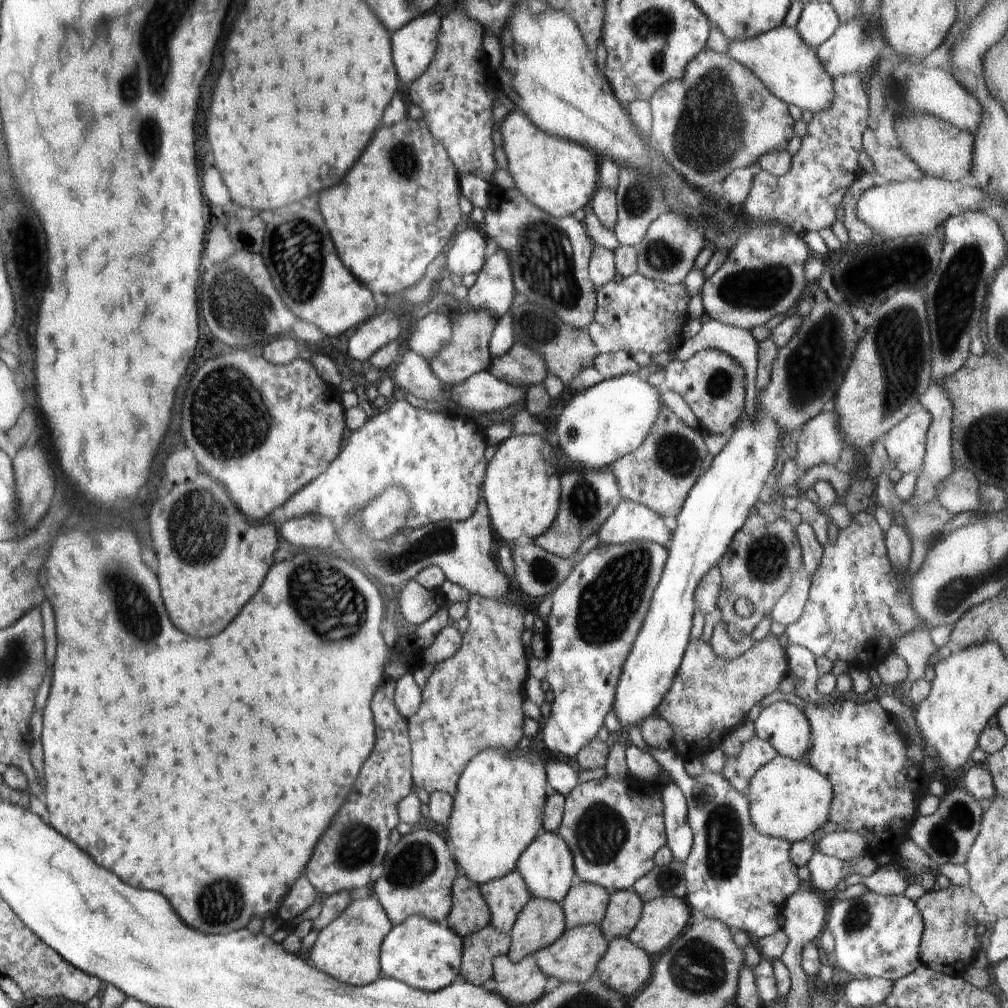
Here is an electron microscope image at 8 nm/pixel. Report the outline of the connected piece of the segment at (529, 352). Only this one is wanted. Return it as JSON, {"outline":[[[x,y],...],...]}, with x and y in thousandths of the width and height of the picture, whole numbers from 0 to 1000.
{"outline":[[[515,338],[501,352],[488,354],[482,368],[522,389],[526,383],[538,381],[544,371],[537,352]]]}

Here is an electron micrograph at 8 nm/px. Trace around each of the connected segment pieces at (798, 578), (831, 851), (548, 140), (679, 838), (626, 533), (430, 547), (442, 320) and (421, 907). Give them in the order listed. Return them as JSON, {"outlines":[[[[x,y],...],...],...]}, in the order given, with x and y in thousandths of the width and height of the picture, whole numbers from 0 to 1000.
{"outlines":[[[[797,562],[792,566],[786,567],[787,576],[779,588],[769,597],[765,607],[766,617],[774,617],[776,621],[788,619],[798,607],[803,592],[805,575],[798,567]]],[[[826,824],[816,828],[812,836],[812,843],[814,846],[833,852],[835,855],[859,848],[861,841],[857,830],[845,824]]],[[[518,111],[505,112],[492,131],[502,153],[503,169],[518,194],[549,215],[576,212],[594,183],[594,160],[585,149],[532,129]]],[[[671,777],[656,780],[656,789],[660,804],[661,838],[669,851],[679,858],[688,838],[688,825],[682,814],[682,798]]],[[[616,496],[592,530],[595,539],[616,541],[637,535],[662,544],[666,532],[659,514],[637,499]]],[[[479,480],[476,481],[476,498],[472,508],[464,516],[458,518],[427,519],[423,522],[413,523],[400,530],[399,533],[387,536],[373,536],[365,525],[360,523],[357,503],[346,514],[333,517],[334,540],[331,548],[335,546],[339,552],[345,552],[351,558],[363,562],[363,565],[375,574],[379,580],[401,580],[423,563],[433,561],[439,565],[441,572],[454,579],[465,589],[473,589],[482,593],[493,594],[502,591],[509,579],[498,566],[491,563],[486,554],[488,546],[489,525],[485,513],[485,504],[480,494]]],[[[427,310],[413,321],[412,327],[403,331],[406,345],[424,358],[447,338],[448,312]]],[[[420,817],[399,828],[393,838],[386,840],[379,854],[381,864],[370,879],[370,887],[391,920],[409,908],[441,916],[448,901],[449,877],[455,869],[444,841],[444,835]]]]}

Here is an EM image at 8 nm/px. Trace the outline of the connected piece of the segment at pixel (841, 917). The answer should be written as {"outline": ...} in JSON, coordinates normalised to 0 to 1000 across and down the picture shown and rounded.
{"outline":[[[862,884],[861,887],[844,893],[833,894],[821,902],[822,911],[818,922],[823,922],[828,931],[824,954],[842,964],[845,969],[870,968],[886,974],[897,970],[915,957],[912,938],[916,926],[916,911],[909,896],[897,888],[881,889]]]}

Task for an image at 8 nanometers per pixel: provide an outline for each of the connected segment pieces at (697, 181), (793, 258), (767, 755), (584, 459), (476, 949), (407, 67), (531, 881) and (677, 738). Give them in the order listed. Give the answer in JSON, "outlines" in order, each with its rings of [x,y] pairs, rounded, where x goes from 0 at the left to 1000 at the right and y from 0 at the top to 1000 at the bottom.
{"outlines":[[[[704,48],[696,49],[679,68],[678,74],[675,77],[660,81],[649,93],[644,97],[646,105],[646,137],[649,145],[657,151],[658,155],[665,160],[665,163],[679,176],[685,183],[696,187],[697,189],[702,189],[702,183],[706,185],[714,185],[717,179],[728,169],[737,168],[748,163],[756,154],[765,152],[766,150],[777,150],[782,145],[782,140],[788,133],[788,118],[782,110],[782,103],[770,94],[766,94],[764,89],[759,86],[759,83],[739,65],[736,65],[731,60],[724,58],[721,54],[711,53]]],[[[743,218],[742,228],[736,228],[735,234],[722,250],[716,264],[703,278],[699,278],[695,288],[698,311],[712,319],[739,328],[745,328],[750,323],[762,320],[766,314],[772,317],[790,306],[801,281],[797,273],[797,262],[806,253],[799,238],[788,229],[777,227],[772,221],[753,220],[753,223],[755,224],[749,224],[747,219]]],[[[748,729],[735,740],[729,751],[722,750],[715,769],[728,783],[740,788],[750,765],[770,749],[771,746],[762,736]]],[[[622,371],[606,376],[599,376],[587,385],[580,388],[573,388],[569,391],[563,402],[556,409],[552,424],[546,435],[554,438],[554,442],[552,442],[553,446],[562,448],[562,452],[567,454],[565,460],[560,458],[561,462],[573,465],[595,466],[599,462],[607,460],[611,455],[629,448],[640,438],[640,435],[645,431],[649,420],[654,414],[658,401],[652,384],[636,376],[633,371]]],[[[488,917],[459,931],[457,966],[460,973],[478,978],[489,970],[489,950],[503,947],[507,928],[494,925]]],[[[425,12],[389,33],[389,56],[395,77],[403,83],[412,80],[431,58],[438,20]]],[[[538,824],[514,850],[512,863],[520,872],[528,889],[557,896],[572,872],[568,849],[563,838],[552,826]]],[[[767,629],[737,648],[735,652],[719,656],[711,651],[705,638],[698,638],[696,634],[684,634],[677,657],[671,666],[671,671],[661,688],[659,694],[653,699],[655,712],[662,714],[668,722],[669,742],[673,749],[683,750],[682,753],[694,753],[700,746],[707,744],[715,734],[740,712],[745,711],[749,701],[761,688],[772,684],[776,674],[784,668],[783,659],[778,643]]]]}

